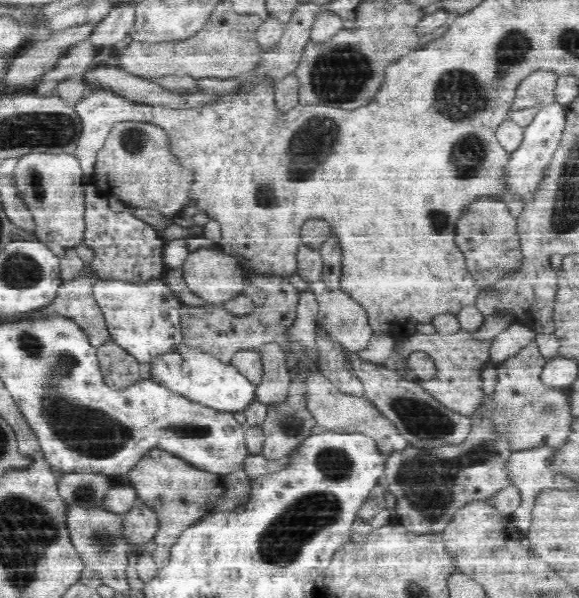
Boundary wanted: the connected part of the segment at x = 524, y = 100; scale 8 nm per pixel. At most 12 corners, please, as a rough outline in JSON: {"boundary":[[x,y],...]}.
{"boundary":[[534,69],[521,81],[514,109],[545,107],[556,99],[560,75]]}

